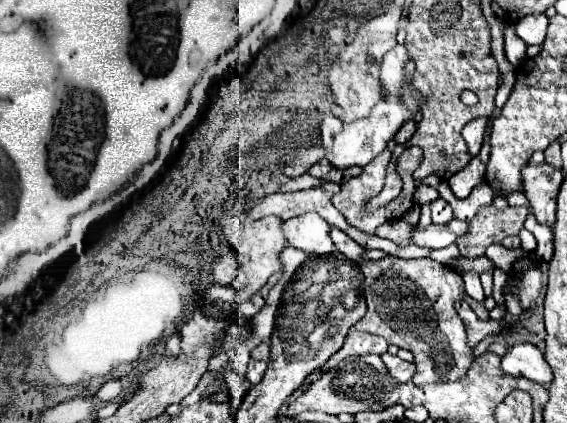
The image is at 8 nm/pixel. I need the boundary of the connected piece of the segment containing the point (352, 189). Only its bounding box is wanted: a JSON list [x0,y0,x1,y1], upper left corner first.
[333,149,392,235]

